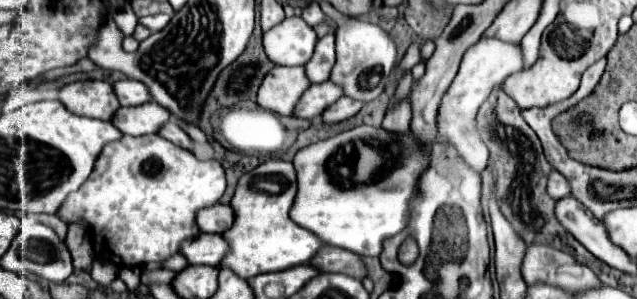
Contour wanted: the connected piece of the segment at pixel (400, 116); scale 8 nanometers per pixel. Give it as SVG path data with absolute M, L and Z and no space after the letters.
M409 98L405 100L399 100L397 104L393 104L387 114L385 114L385 120L383 120L383 128L385 130L391 130L391 132L405 132L409 128L409 122L411 122L411 102Z

